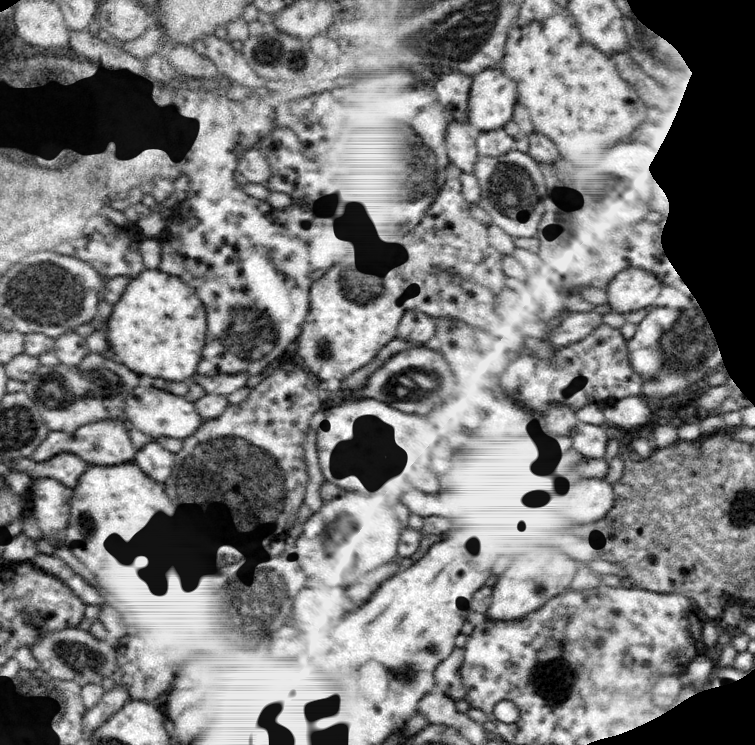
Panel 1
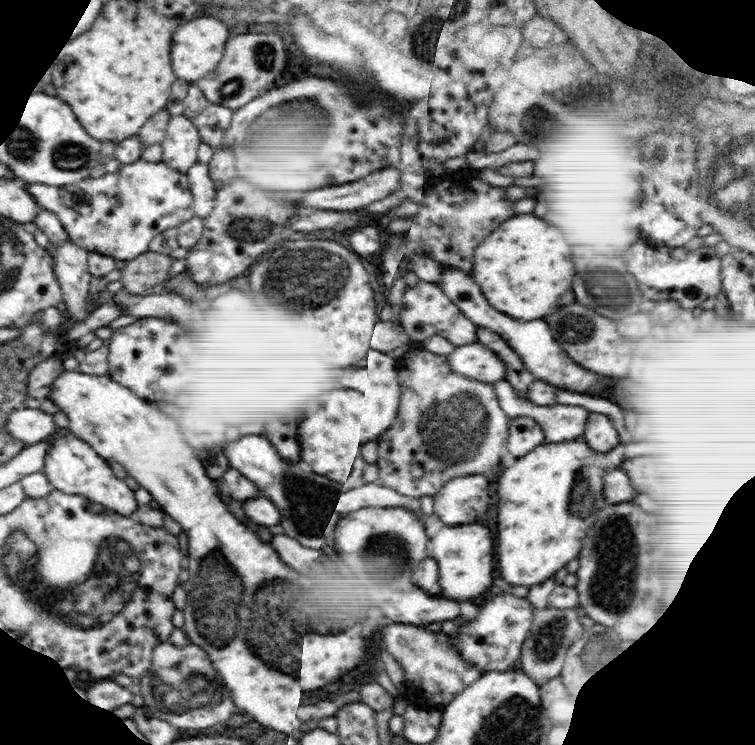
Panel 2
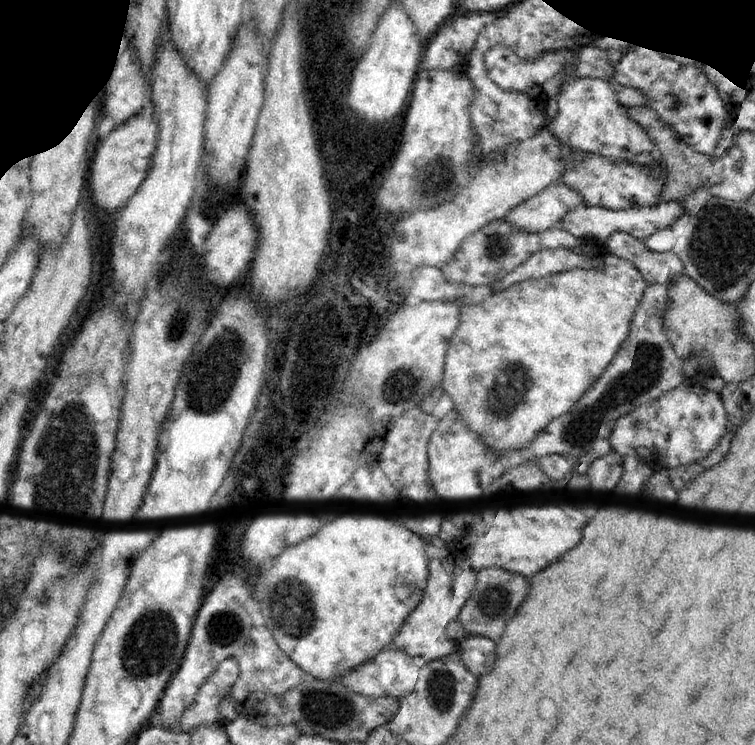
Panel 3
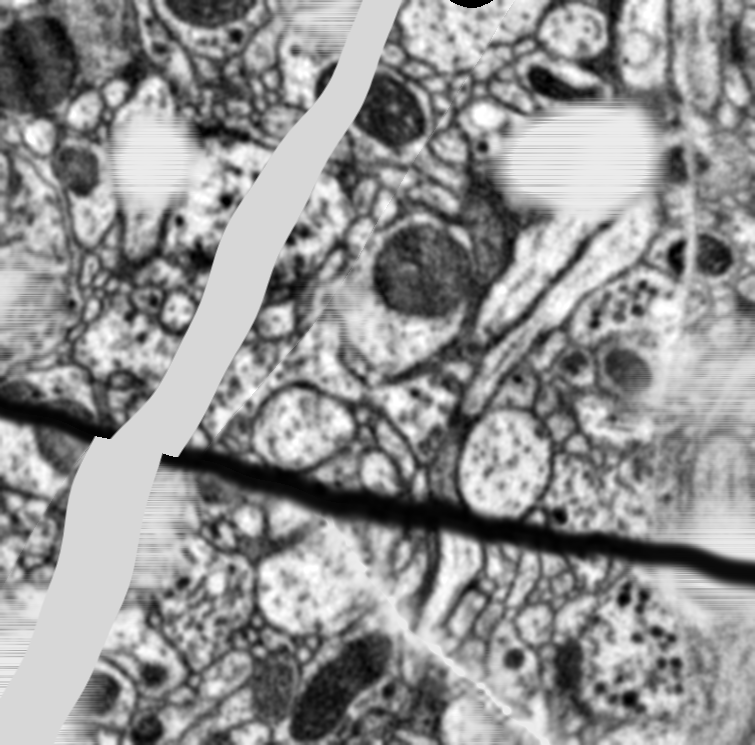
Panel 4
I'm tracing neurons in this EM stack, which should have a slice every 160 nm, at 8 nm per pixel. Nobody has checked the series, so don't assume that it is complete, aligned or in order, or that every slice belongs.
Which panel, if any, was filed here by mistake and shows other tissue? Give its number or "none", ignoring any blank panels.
3

